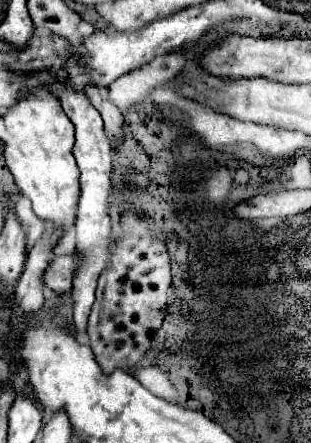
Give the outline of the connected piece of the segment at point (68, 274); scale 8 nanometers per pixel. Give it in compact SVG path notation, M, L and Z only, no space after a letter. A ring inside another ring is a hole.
M76 253L64 255L64 257L54 257L54 261L50 263L50 267L44 275L44 283L52 291L62 293L66 289L72 289L74 275L76 275Z

